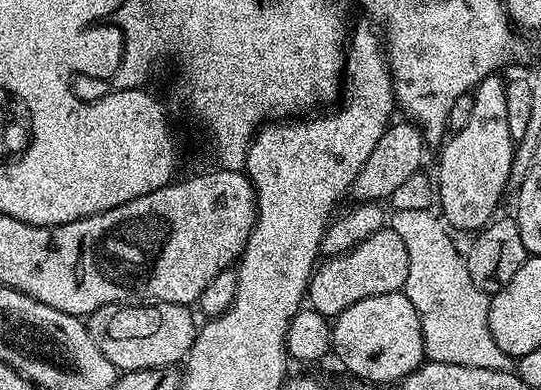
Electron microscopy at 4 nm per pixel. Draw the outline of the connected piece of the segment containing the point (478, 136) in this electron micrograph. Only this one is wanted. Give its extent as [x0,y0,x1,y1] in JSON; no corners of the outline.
[435,74,515,233]

